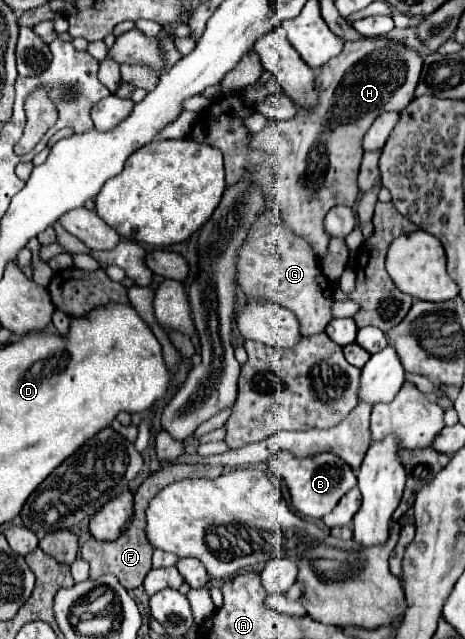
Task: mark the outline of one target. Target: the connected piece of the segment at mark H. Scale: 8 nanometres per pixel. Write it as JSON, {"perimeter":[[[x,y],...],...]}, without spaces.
{"perimeter":[[[386,36],[346,42],[344,50],[334,56],[334,60],[328,60],[318,76],[318,80],[322,80],[318,112],[300,108],[296,118],[270,122],[262,132],[250,136],[250,148],[272,152],[280,164],[280,180],[276,182],[274,198],[280,206],[282,222],[290,232],[312,246],[320,262],[330,242],[330,234],[324,228],[326,212],[332,206],[352,206],[356,202],[356,178],[364,156],[364,134],[382,112],[402,112],[412,102],[422,60],[420,52]]]}

